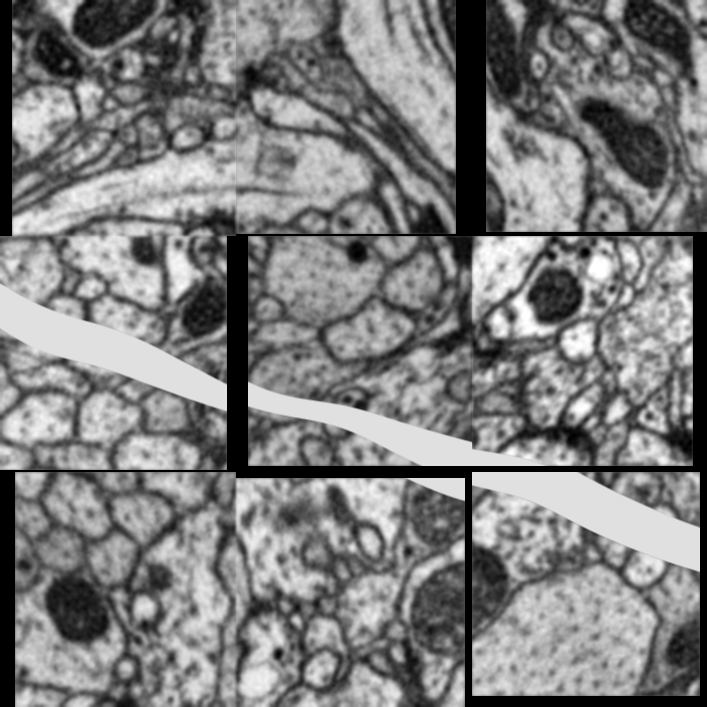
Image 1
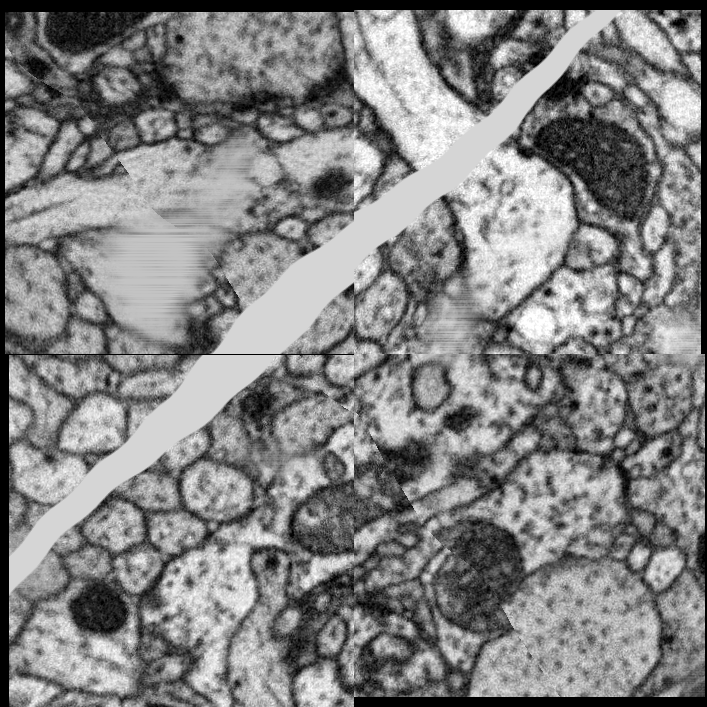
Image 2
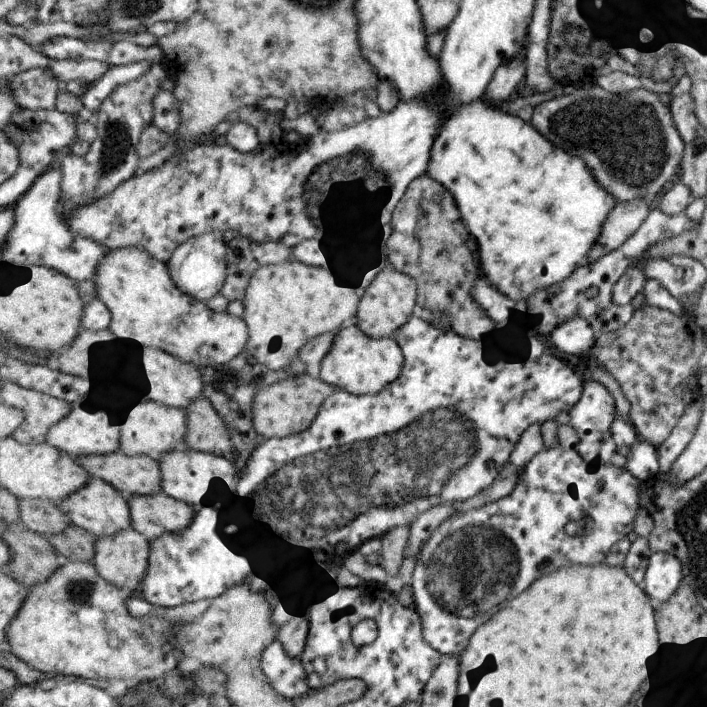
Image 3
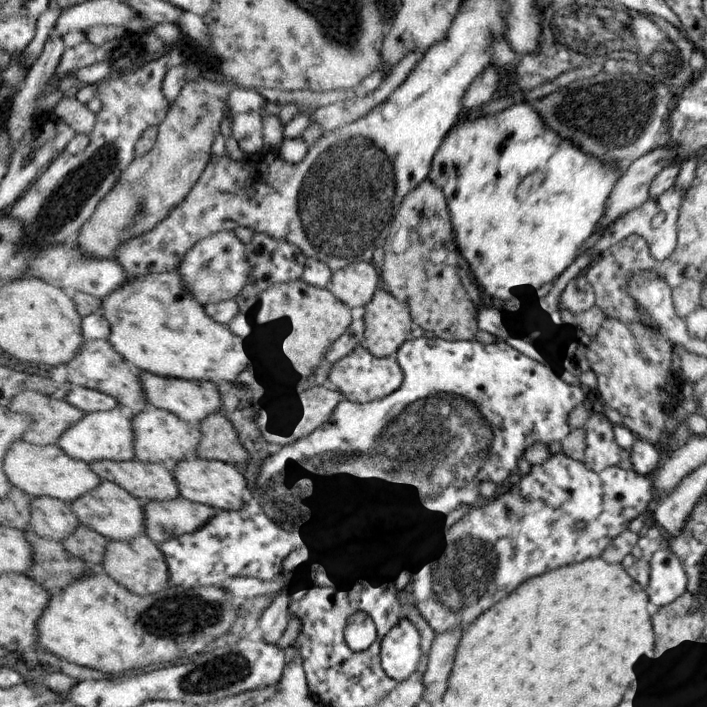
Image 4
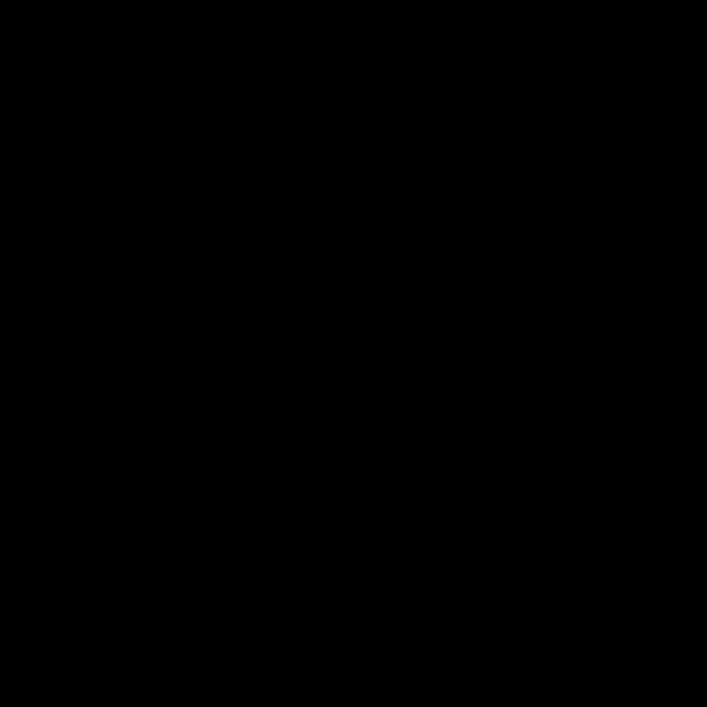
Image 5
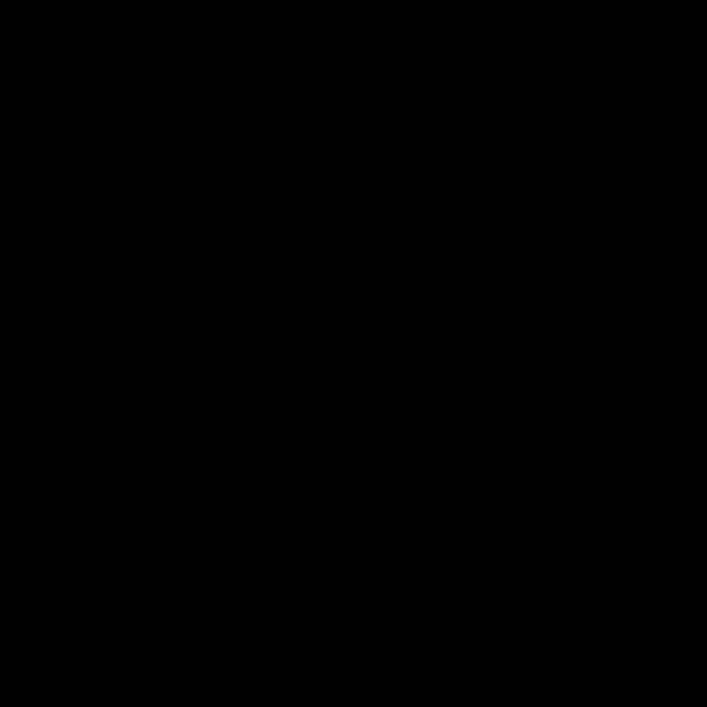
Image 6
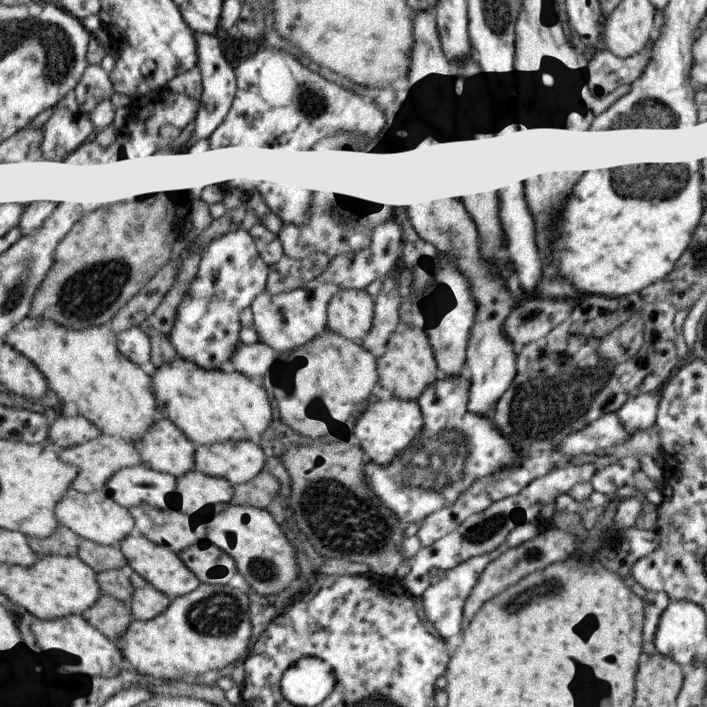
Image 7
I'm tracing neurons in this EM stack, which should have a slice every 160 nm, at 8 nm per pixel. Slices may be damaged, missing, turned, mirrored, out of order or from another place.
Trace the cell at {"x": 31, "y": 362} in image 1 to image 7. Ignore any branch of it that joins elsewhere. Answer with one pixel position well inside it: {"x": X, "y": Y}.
{"x": 167, "y": 450}

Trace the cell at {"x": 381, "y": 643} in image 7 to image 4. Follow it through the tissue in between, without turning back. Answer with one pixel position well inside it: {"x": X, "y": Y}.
{"x": 357, "y": 691}

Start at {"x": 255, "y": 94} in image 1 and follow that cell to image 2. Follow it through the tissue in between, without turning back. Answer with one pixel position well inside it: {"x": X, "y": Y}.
{"x": 280, "y": 128}

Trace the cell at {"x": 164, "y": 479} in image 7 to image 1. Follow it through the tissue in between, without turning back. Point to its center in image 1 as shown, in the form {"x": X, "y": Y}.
{"x": 42, "y": 418}

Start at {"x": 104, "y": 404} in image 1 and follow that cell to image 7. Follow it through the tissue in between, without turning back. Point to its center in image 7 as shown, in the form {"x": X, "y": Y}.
{"x": 200, "y": 494}

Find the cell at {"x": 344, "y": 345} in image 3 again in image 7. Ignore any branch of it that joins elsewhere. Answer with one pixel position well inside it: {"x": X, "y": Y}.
{"x": 386, "y": 429}

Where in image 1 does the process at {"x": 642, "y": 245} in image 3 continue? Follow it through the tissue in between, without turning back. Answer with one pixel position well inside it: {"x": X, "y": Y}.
{"x": 563, "y": 287}

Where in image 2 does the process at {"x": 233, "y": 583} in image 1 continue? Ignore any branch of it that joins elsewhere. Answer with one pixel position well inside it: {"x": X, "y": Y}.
{"x": 261, "y": 671}

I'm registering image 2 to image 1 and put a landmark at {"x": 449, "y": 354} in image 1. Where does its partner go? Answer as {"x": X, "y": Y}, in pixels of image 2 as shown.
{"x": 416, "y": 356}

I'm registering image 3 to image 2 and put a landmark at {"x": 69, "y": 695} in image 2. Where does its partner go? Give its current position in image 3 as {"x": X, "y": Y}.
{"x": 44, "y": 673}

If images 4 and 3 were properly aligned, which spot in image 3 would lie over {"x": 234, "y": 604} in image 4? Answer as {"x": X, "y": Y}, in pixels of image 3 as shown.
{"x": 221, "y": 611}

